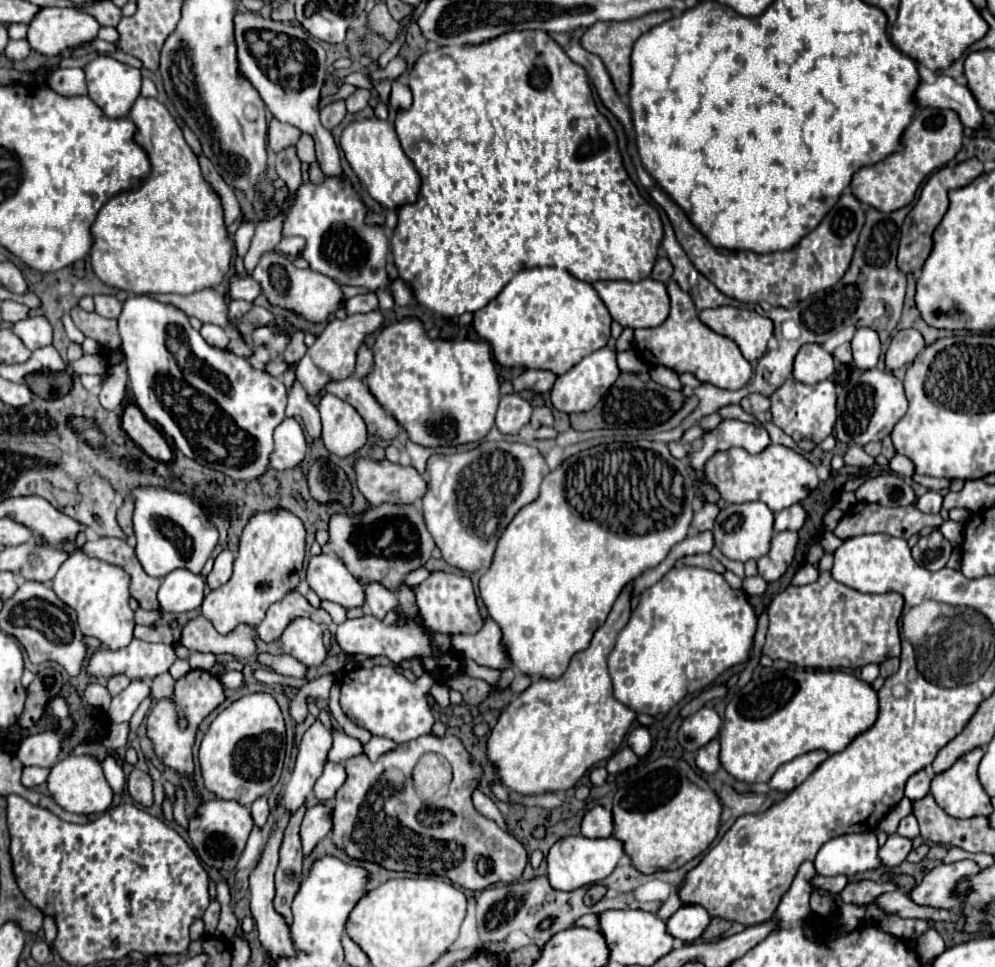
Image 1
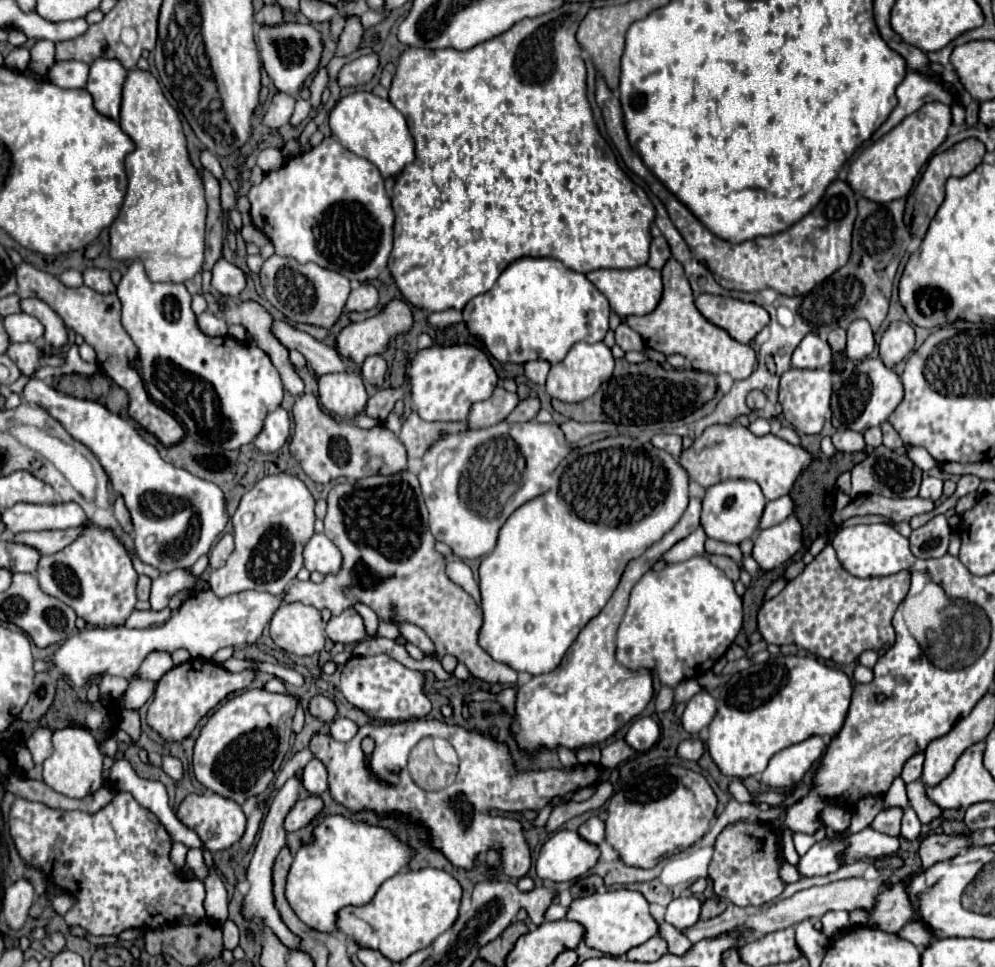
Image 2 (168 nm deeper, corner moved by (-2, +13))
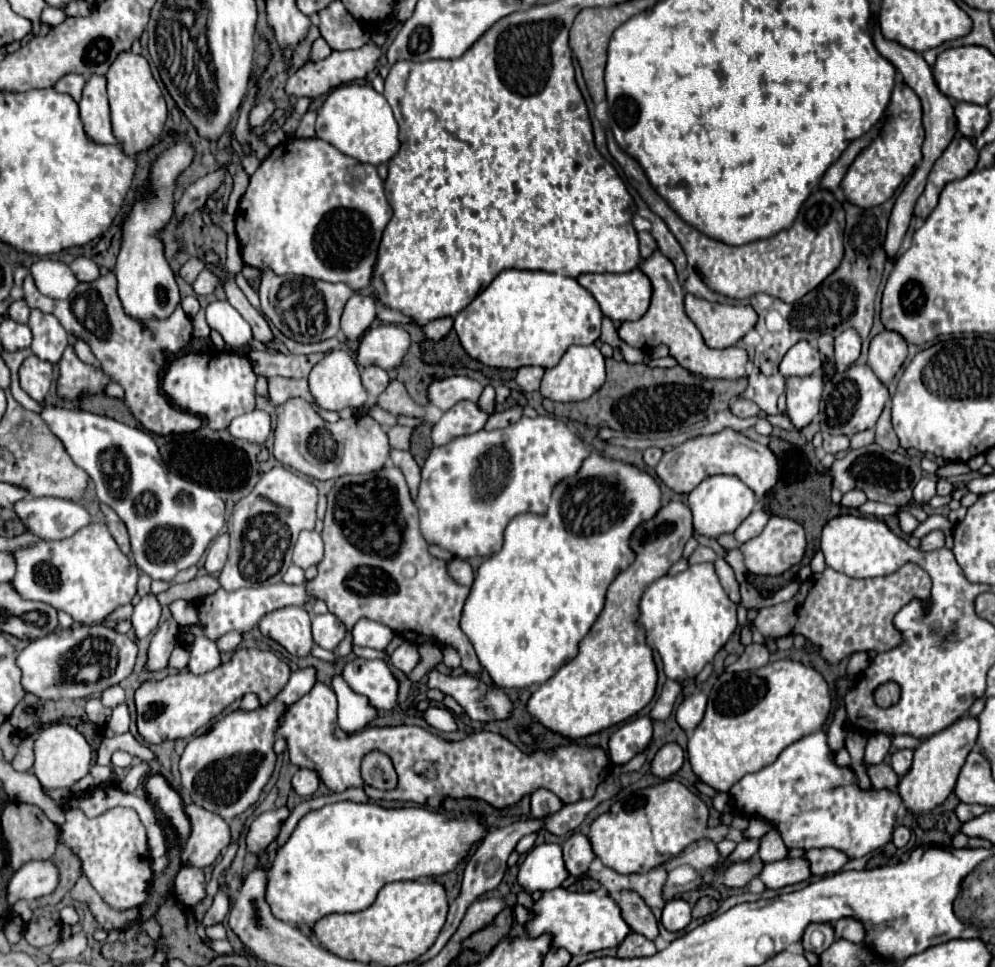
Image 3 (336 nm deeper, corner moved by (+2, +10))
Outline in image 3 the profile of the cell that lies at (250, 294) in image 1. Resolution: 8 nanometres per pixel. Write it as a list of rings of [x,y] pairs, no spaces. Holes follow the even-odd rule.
[[[204,269],[200,271],[198,279],[192,283],[192,289],[196,295],[210,295],[218,285],[218,277],[210,271],[210,269]]]

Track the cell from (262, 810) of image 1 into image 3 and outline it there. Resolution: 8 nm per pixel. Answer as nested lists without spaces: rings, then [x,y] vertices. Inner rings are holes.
[[[218,891],[218,893],[216,893],[216,897],[214,897],[212,907],[208,909],[208,913],[206,913],[206,917],[204,917],[204,923],[202,923],[202,925],[204,925],[204,927],[208,927],[208,925],[222,923],[222,921],[224,921],[224,917],[228,915],[228,909],[230,909],[230,901],[228,901],[226,893]]]

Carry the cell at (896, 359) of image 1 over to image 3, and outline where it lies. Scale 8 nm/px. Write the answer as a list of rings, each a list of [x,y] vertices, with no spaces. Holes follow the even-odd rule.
[[[882,331],[870,341],[868,365],[884,385],[888,385],[894,379],[906,357],[906,341],[894,331]]]

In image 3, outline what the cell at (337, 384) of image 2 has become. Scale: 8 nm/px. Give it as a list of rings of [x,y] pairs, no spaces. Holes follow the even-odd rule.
[[[330,351],[308,375],[310,393],[322,409],[340,411],[344,407],[360,407],[368,393],[360,383],[360,373],[354,357],[344,351]]]

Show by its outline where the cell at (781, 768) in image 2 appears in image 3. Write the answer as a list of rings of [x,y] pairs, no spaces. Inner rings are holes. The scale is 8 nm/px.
[[[816,731],[812,735],[802,737],[800,741],[788,745],[778,759],[746,777],[742,777],[734,787],[730,787],[732,809],[736,815],[744,815],[748,819],[760,817],[772,823],[780,833],[788,849],[824,849],[834,847],[846,853],[850,859],[862,857],[869,853],[880,854],[884,845],[890,841],[894,831],[894,817],[900,807],[900,797],[896,791],[878,791],[876,787],[864,791],[858,785],[858,779],[850,767],[838,767],[834,755],[828,747],[826,731]]]

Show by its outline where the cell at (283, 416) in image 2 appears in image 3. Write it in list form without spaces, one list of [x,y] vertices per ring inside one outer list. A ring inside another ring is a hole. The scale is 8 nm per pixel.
[[[250,411],[246,415],[238,415],[230,421],[228,431],[234,437],[246,439],[250,443],[264,443],[266,437],[272,431],[272,423],[270,423],[270,415],[266,411]]]

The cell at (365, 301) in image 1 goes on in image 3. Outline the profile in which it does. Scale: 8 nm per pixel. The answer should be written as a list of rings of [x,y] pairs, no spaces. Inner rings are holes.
[[[354,293],[348,299],[346,307],[344,307],[342,333],[346,335],[346,339],[358,341],[368,331],[368,327],[372,325],[374,319],[376,319],[376,303],[374,303],[374,299]]]

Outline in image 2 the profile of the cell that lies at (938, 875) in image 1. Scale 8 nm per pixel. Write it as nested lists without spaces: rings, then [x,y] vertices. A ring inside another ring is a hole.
[[[894,880],[894,884],[878,896],[876,906],[870,910],[868,926],[880,928],[884,932],[898,932],[906,922],[914,918],[914,906],[910,896],[906,896],[906,884]]]

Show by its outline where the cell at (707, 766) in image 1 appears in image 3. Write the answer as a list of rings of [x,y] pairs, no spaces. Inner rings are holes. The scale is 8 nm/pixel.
[[[668,743],[652,759],[650,773],[654,777],[666,779],[666,777],[674,775],[682,767],[682,763],[684,763],[684,751],[682,751],[682,747],[678,743]]]

